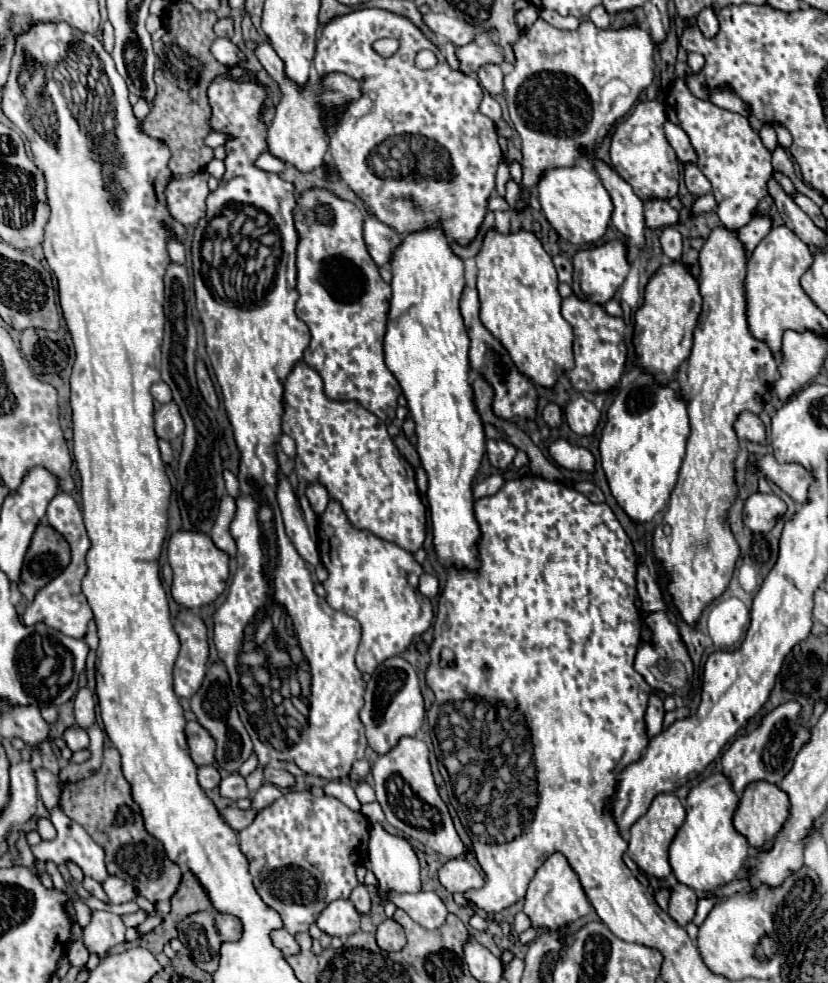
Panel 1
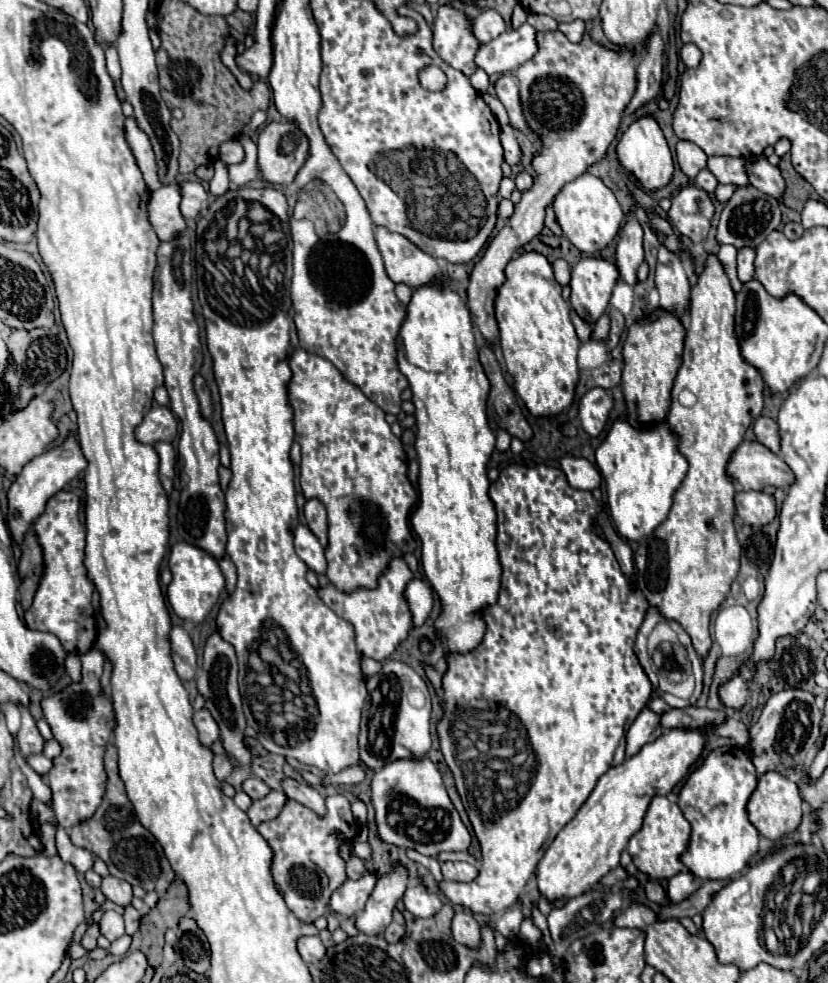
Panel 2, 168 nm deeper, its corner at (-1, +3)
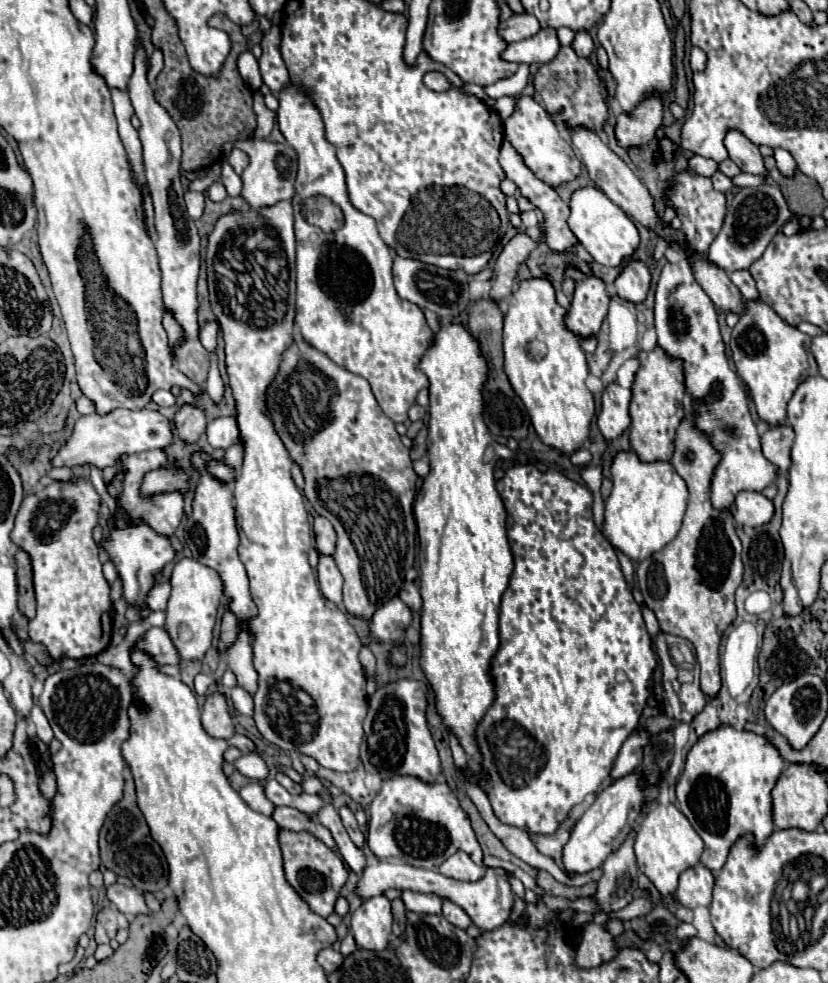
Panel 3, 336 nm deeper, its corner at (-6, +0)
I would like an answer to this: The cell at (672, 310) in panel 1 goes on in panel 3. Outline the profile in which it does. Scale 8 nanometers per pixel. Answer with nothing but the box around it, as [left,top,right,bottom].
[630,346,684,460]

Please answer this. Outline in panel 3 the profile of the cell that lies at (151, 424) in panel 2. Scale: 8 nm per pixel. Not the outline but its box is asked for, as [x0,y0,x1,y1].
[52,410,172,470]

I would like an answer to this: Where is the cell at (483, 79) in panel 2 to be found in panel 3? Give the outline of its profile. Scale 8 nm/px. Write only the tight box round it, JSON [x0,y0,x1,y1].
[486,66,530,100]

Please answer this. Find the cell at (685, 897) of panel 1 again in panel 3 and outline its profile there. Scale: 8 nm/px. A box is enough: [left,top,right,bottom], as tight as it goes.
[676,864,714,910]

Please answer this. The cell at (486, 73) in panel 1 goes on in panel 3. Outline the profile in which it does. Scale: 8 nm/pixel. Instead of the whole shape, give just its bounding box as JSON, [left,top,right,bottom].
[504,96,580,186]

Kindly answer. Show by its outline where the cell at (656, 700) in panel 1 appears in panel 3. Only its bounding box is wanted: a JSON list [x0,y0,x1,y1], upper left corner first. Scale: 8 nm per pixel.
[610,730,650,778]

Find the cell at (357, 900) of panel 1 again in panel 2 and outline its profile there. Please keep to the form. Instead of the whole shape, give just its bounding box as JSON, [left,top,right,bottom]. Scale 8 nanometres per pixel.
[347,855,365,879]

